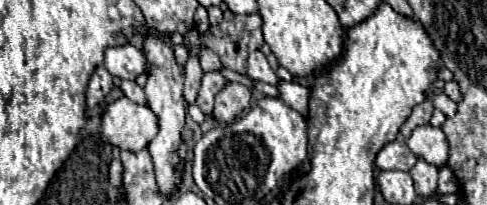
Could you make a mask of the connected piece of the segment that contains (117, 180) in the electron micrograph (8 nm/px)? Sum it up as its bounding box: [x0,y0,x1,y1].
[109,159,123,187]

